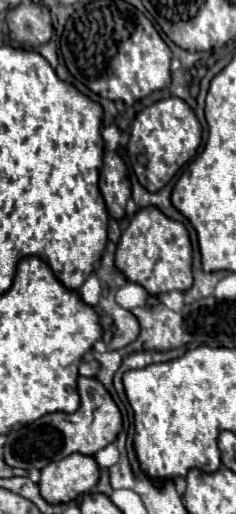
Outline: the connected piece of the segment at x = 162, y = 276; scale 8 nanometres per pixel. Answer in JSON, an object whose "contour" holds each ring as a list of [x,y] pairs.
{"contour":[[[142,208],[138,210],[132,218],[128,228],[122,232],[122,238],[118,242],[116,248],[116,268],[126,276],[126,280],[140,284],[148,294],[168,294],[172,290],[178,292],[186,292],[192,286],[192,244],[190,244],[190,236],[188,230],[182,222],[170,220],[166,218],[158,208]]]}

